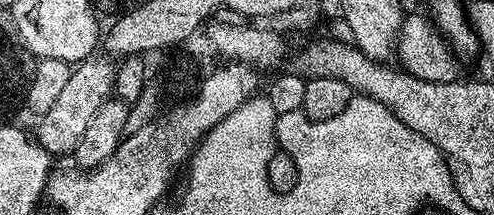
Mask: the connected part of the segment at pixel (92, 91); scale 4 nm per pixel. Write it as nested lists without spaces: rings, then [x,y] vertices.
[[[99,58],[84,59],[72,70],[68,83],[57,96],[57,101],[41,117],[43,127],[40,128],[40,135],[43,136],[43,143],[47,144],[48,153],[52,157],[70,156],[77,149],[77,141],[81,141],[81,133],[85,133],[89,121],[93,121],[97,109],[101,109],[101,105],[112,98],[116,64],[110,58]]]

